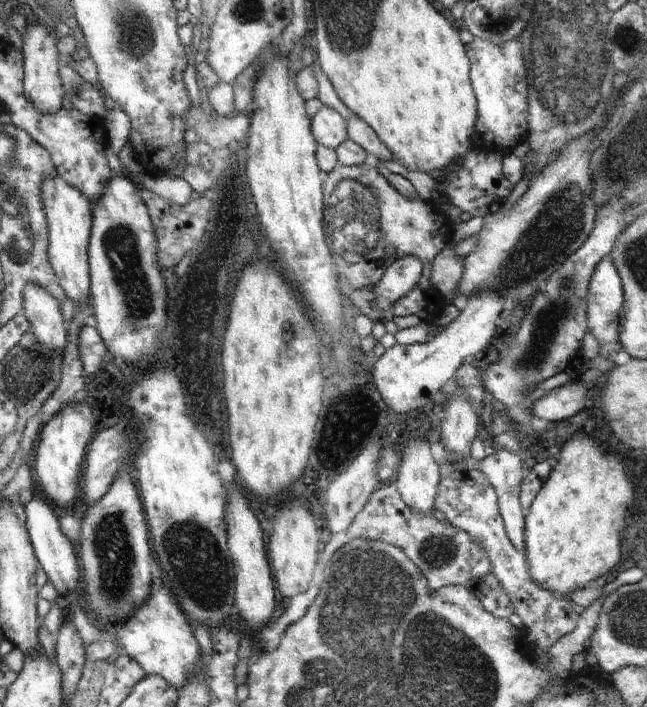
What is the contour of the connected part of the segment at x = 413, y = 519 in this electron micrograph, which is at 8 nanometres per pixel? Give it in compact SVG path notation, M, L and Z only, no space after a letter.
M392 482L381 485L370 495L346 534L350 540L372 539L401 548L405 556L422 571L431 591L446 585L462 585L472 591L480 599L482 606L495 617L508 619L515 612L512 601L494 576L486 551L465 530L439 521L433 515L412 512Z

